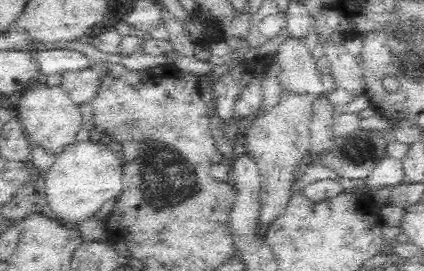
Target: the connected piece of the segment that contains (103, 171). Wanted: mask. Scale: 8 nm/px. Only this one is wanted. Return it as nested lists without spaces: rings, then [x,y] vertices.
[[[90,140],[67,145],[46,169],[42,183],[46,199],[46,213],[62,227],[77,228],[101,209],[112,197],[122,192],[123,160],[117,159],[108,147]]]

